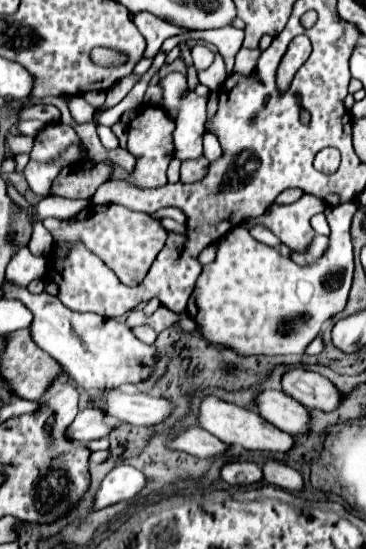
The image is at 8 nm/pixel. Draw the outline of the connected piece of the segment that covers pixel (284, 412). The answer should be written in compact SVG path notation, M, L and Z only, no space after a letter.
M262 390L254 398L254 406L258 408L258 414L280 428L282 432L288 432L292 436L308 432L310 416L308 410L298 404L294 398L282 394L280 390Z

